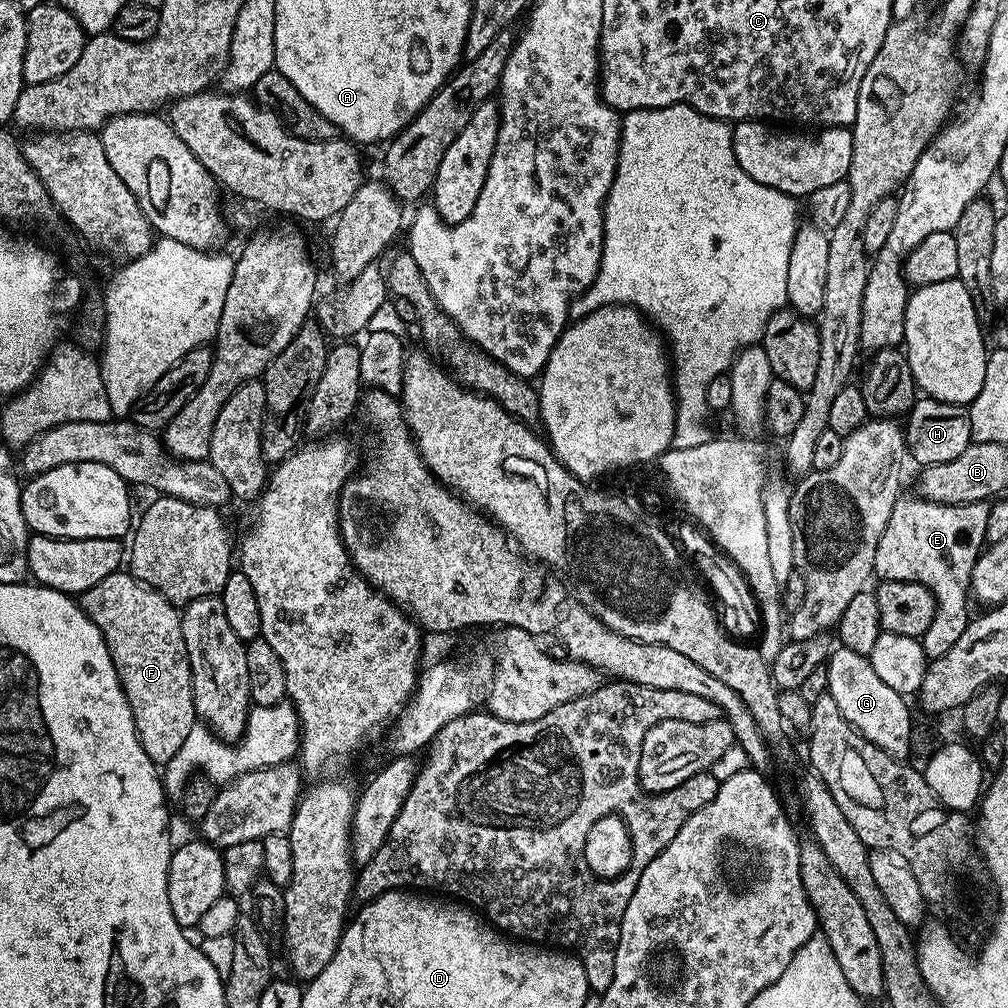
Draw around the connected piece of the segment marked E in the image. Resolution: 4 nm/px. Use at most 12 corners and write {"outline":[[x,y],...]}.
{"outline":[[897,499],[874,572],[936,599],[924,655],[966,630],[989,505]]}

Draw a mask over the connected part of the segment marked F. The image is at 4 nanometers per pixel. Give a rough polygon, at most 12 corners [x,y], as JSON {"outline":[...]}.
{"outline":[[131,571],[78,603],[106,642],[142,750],[198,723],[181,609]]}

